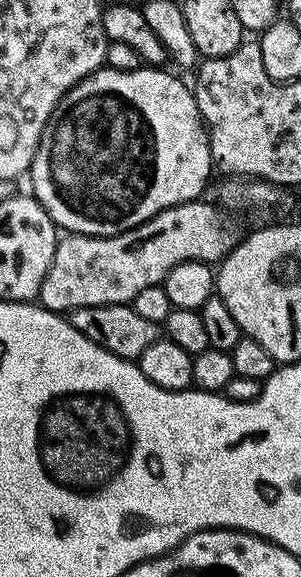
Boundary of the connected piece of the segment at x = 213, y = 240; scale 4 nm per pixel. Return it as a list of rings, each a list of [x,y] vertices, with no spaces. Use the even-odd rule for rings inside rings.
[[[205,200],[188,201],[171,207],[167,211],[159,211],[159,215],[155,215],[151,219],[139,223],[139,227],[135,227],[131,231],[123,231],[119,235],[84,237],[74,233],[62,236],[55,247],[51,267],[41,284],[39,294],[41,308],[65,315],[74,309],[83,307],[127,305],[135,299],[135,295],[139,295],[139,291],[152,285],[162,284],[165,276],[175,267],[179,267],[179,263],[184,261],[220,263],[224,261],[226,255],[237,244],[239,233],[229,226],[228,219],[224,217],[226,214],[212,200],[210,200],[211,202]]]

